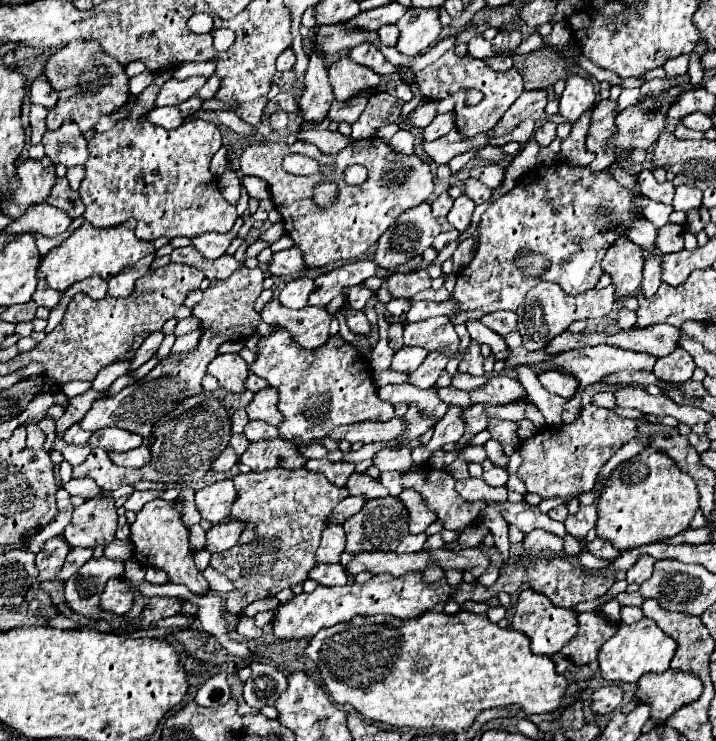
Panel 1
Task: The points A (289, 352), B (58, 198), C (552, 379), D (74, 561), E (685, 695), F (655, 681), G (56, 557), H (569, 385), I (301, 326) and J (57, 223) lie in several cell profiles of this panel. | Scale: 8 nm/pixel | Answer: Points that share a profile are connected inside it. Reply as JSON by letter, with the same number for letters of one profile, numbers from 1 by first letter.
{"A":1,"B":2,"C":3,"D":4,"E":5,"F":5,"G":6,"H":3,"I":7,"J":8}

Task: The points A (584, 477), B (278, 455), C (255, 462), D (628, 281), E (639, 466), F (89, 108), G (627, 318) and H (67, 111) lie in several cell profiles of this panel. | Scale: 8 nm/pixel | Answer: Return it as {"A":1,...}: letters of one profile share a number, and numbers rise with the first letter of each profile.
{"A":1,"B":2,"C":2,"D":3,"E":4,"F":5,"G":6,"H":5}

